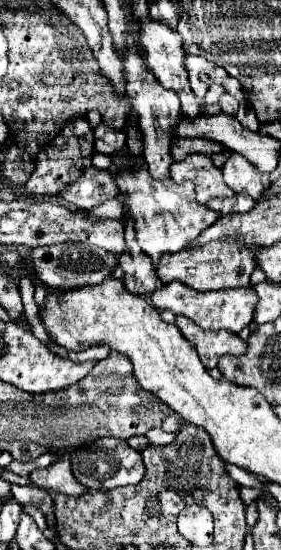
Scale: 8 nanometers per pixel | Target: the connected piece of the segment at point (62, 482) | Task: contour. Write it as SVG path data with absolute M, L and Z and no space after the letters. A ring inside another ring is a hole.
M59 458L57 462L53 462L49 468L43 470L35 470L29 474L29 480L33 482L35 488L39 490L55 490L67 496L75 496L79 498L87 488L71 474L71 464L69 458Z

